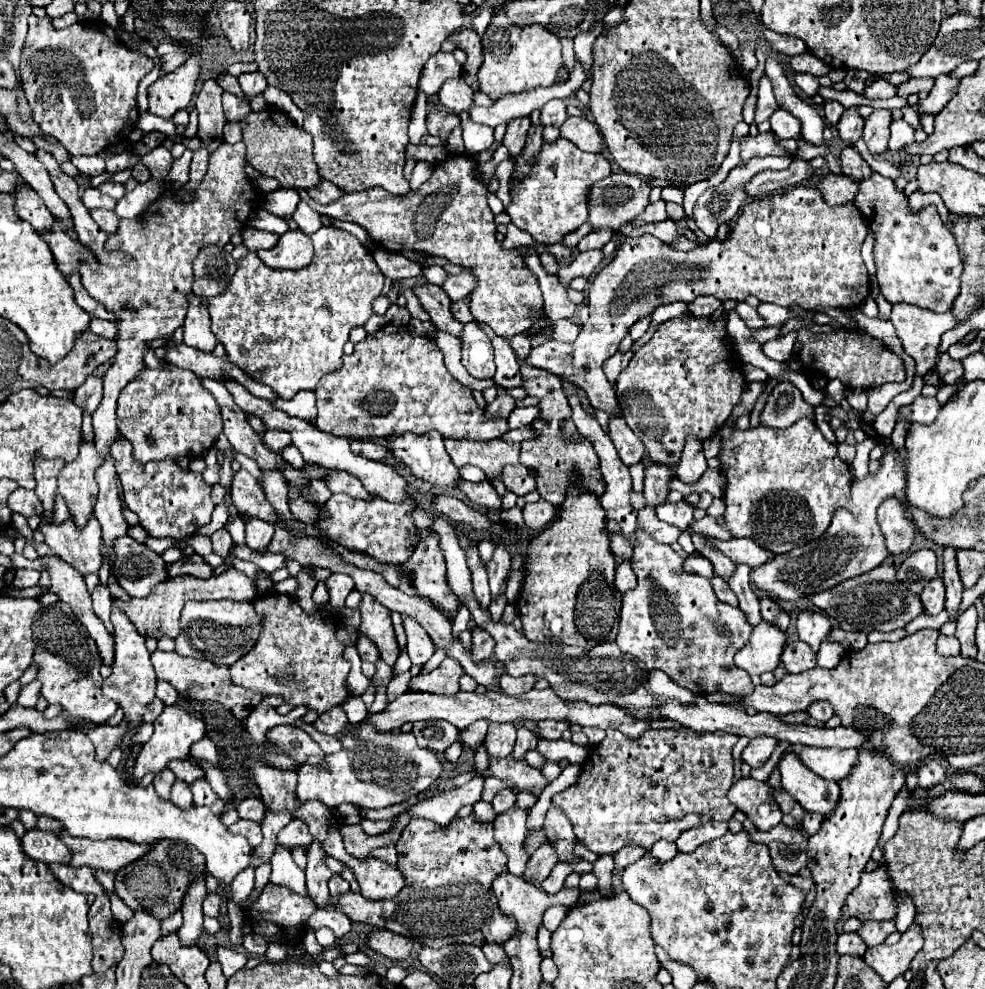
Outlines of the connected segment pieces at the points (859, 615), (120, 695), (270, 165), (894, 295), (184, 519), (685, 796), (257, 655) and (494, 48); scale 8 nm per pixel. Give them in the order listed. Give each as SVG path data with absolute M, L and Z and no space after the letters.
M881 564L871 572L865 572L853 580L845 580L837 584L837 588L813 594L813 604L821 608L827 616L835 618L835 622L843 630L861 630L861 632L891 632L903 628L915 616L921 614L919 596L911 594L895 576L895 568L889 564Z
M113 598L113 608L111 608L111 622L115 626L115 660L113 660L113 672L109 678L103 680L101 692L105 698L115 700L127 718L127 732L123 734L123 738L119 740L119 748L123 750L123 754L127 754L131 750L131 742L137 734L137 728L141 726L143 720L143 712L147 710L147 706L153 702L155 698L155 670L153 664L149 660L149 650L145 648L145 638L139 636L137 628L131 624L131 620L125 616L125 612L117 606L117 598Z
M267 106L261 112L251 112L243 122L243 140L247 144L247 160L259 170L263 176L275 178L281 188L303 188L309 190L317 186L323 178L317 172L317 164L313 160L311 136L297 128L283 112L273 106Z
M873 172L871 178L859 182L855 204L867 218L875 232L875 266L881 294L887 302L907 302L925 306L937 312L945 312L953 306L959 294L959 276L963 262L955 244L955 236L941 222L935 206L927 206L919 212L909 212L907 198L895 188L891 178L883 178Z
M125 438L113 446L115 468L123 486L123 500L127 508L139 516L139 522L149 532L149 536L185 538L191 536L199 526L209 524L213 512L213 502L209 498L211 486L203 482L201 474L183 470L175 460L139 464L133 460L131 450L133 448L129 448Z
M607 730L605 740L591 750L583 764L583 772L573 786L553 796L551 806L565 812L573 824L577 840L595 854L613 854L627 844L639 844L645 850L657 840L675 842L681 832L703 826L707 822L729 822L737 812L727 800L727 790L733 782L733 756L731 750L739 736L729 732L693 732L681 730L653 730L637 740Z
M265 595L253 600L257 612L261 614L261 632L255 646L241 658L237 664L229 668L231 682L237 686L243 686L247 690L257 690L263 696L281 696L291 706L307 706L309 710L315 710L317 714L323 714L331 710L333 706L345 702L349 698L347 688L347 674L351 670L351 664L343 658L343 646L335 640L335 620L305 614L297 600L293 596Z
M501 14L491 20L483 34L483 58L483 66L477 72L481 84L479 90L493 102L497 102L505 94L519 94L537 86L551 86L557 78L559 66L563 64L561 42L553 32L537 24L517 28L509 24L507 16Z

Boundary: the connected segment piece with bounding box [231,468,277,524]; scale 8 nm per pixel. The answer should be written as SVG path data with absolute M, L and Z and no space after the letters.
M241 468L239 472L235 472L231 496L233 496L233 504L237 506L239 514L247 514L251 518L261 518L271 524L277 522L277 516L275 516L271 504L265 500L261 486L247 470Z

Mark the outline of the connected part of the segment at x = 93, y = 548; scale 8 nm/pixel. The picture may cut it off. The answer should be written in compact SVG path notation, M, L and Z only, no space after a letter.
M71 517L61 526L41 524L45 534L45 542L53 546L53 550L67 562L73 564L83 576L97 574L103 566L103 556L99 554L101 546L101 526L97 520L89 520L89 524L77 532Z

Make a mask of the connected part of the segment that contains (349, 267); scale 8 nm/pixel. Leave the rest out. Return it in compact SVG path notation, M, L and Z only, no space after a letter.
M323 226L313 236L315 254L305 270L273 270L267 268L255 252L237 262L237 272L227 290L209 302L211 332L225 346L229 362L245 370L257 382L267 384L273 392L291 400L299 390L315 390L319 380L341 366L343 344L355 326L363 326L373 314L373 300L381 294L385 276L375 264L371 252L359 240L339 228Z

